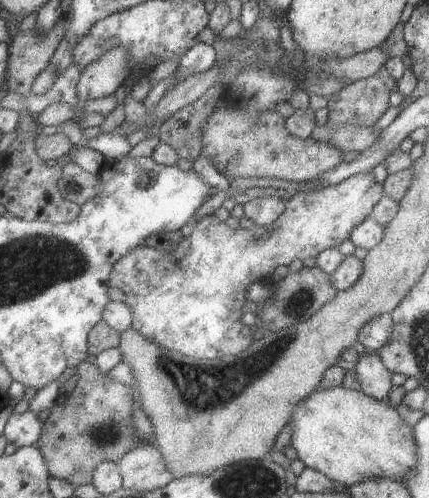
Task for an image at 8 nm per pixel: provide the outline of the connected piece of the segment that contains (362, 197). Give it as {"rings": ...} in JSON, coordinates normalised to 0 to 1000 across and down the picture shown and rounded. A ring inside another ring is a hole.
{"rings":[[[853,345],[846,349],[834,349],[802,361],[781,373],[765,373],[762,378],[748,382],[730,382],[727,386],[695,386],[681,400],[669,402],[669,418],[662,422],[657,434],[639,450],[622,454],[601,454],[592,450],[587,456],[557,456],[555,460],[541,460],[536,452],[513,444],[499,436],[499,430],[471,436],[448,460],[448,468],[438,476],[427,476],[424,484],[415,492],[403,494],[403,504],[387,508],[382,504],[364,504],[359,496],[331,494],[308,502],[308,508],[291,512],[268,534],[259,552],[259,574],[280,578],[294,592],[291,604],[310,624],[310,659],[324,665],[336,677],[343,677],[350,685],[361,687],[368,693],[382,695],[394,703],[420,707],[434,711],[436,715],[455,717],[462,723],[501,723],[522,719],[524,715],[557,715],[559,709],[573,705],[597,677],[587,669],[576,653],[564,653],[564,612],[573,608],[573,580],[578,572],[592,566],[601,566],[606,556],[620,554],[615,560],[634,554],[634,544],[648,536],[648,532],[676,532],[685,520],[718,520],[718,516],[732,516],[737,520],[739,512],[746,512],[758,500],[786,498],[793,488],[802,488],[807,480],[818,474],[821,462],[834,456],[839,446],[855,442],[865,428],[874,424],[876,412],[893,402],[897,392],[897,371],[879,361],[874,347]]]}

